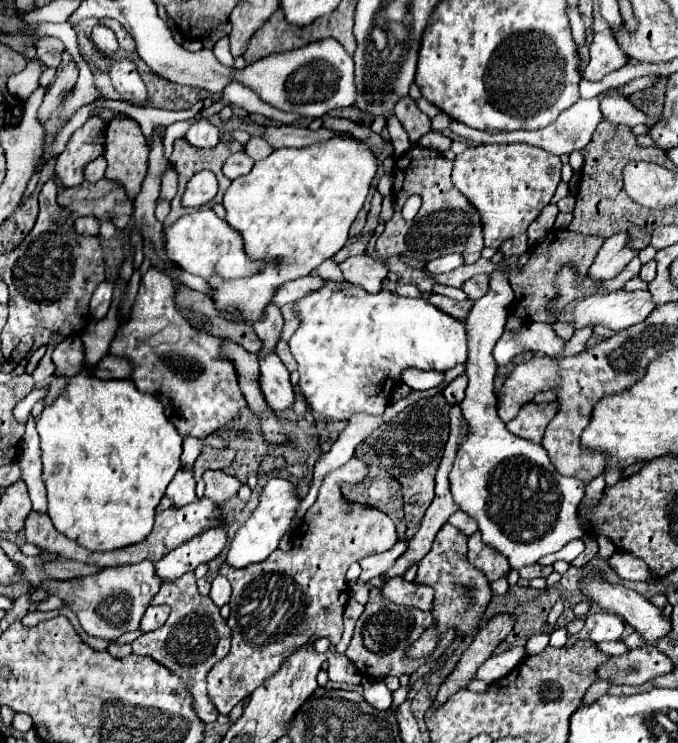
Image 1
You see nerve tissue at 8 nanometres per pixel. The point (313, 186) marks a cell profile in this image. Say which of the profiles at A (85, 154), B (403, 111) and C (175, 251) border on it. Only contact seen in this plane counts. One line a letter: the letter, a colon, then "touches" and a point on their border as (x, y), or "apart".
A: apart
B: apart
C: touches (245, 253)

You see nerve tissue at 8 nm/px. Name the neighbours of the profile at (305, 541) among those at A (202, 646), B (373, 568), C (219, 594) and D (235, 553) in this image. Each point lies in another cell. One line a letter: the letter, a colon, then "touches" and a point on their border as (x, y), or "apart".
A: touches (214, 665)
B: touches (378, 552)
C: touches (230, 585)
D: touches (250, 564)

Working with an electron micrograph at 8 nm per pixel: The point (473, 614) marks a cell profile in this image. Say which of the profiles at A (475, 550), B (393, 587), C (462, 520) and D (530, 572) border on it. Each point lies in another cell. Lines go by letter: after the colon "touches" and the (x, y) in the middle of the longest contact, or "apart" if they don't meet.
A: touches (475, 566)
B: touches (433, 592)
C: touches (458, 529)
D: apart

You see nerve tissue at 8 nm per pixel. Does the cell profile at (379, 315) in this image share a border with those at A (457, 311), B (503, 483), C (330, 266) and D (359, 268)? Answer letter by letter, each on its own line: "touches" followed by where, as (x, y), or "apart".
A: touches (443, 311)
B: touches (467, 340)
C: touches (334, 281)
D: touches (362, 288)

